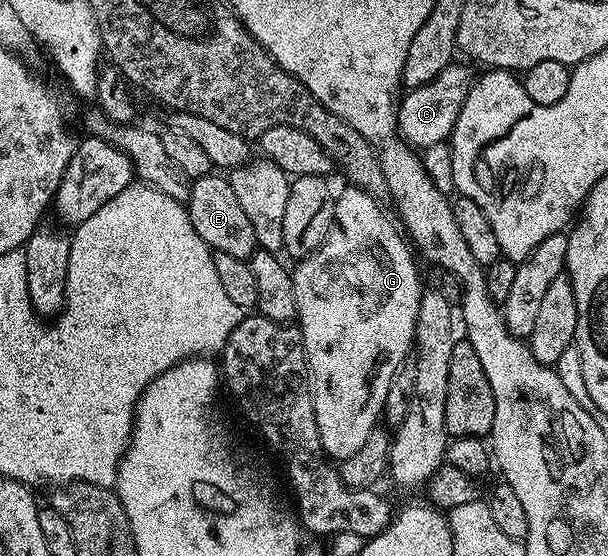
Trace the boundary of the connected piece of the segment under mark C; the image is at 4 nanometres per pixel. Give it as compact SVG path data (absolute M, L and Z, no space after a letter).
M452 63L448 67L444 67L444 71L440 71L440 75L434 81L421 85L416 89L411 89L405 95L406 98L401 98L400 104L396 109L396 129L400 134L401 140L407 146L413 147L418 151L425 151L428 147L433 145L443 144L454 131L454 124L460 115L460 111L464 109L464 99L470 93L470 86L472 84L472 76L459 63Z

